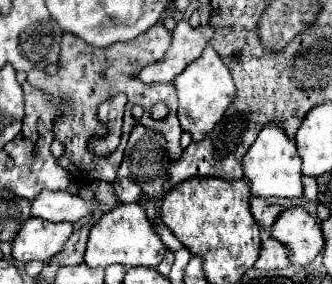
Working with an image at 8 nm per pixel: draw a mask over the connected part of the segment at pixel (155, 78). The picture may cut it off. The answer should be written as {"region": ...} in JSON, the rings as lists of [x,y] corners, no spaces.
{"region":[[[181,20],[175,30],[173,30],[173,42],[163,56],[161,62],[149,64],[141,70],[139,78],[147,84],[151,82],[173,82],[175,76],[201,52],[207,48],[209,40],[213,38],[213,28],[207,26],[197,26],[193,28],[187,20]]]}

